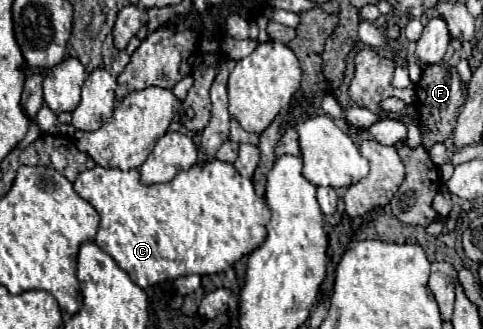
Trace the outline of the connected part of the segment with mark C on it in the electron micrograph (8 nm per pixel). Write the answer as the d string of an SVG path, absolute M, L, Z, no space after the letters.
M221 160L195 164L193 168L179 172L171 182L153 186L141 184L137 170L123 172L119 168L95 166L81 172L75 178L73 188L101 216L95 244L103 248L103 252L107 252L143 290L163 280L175 280L189 274L219 274L229 270L235 262L263 244L267 236L267 222L271 218L265 200L255 194L251 180L237 176L237 170Z

